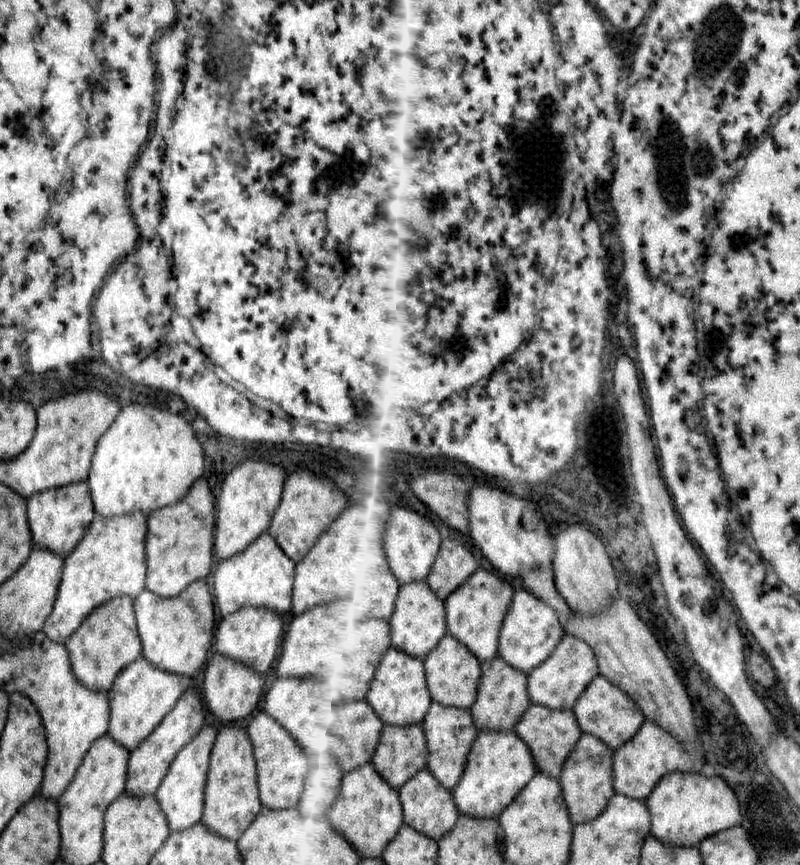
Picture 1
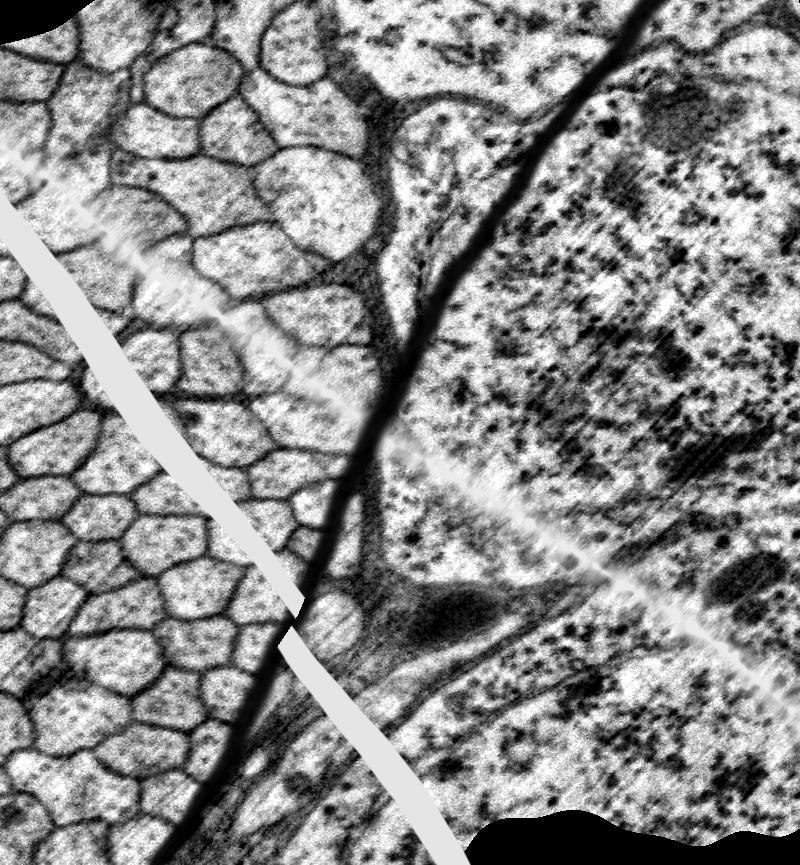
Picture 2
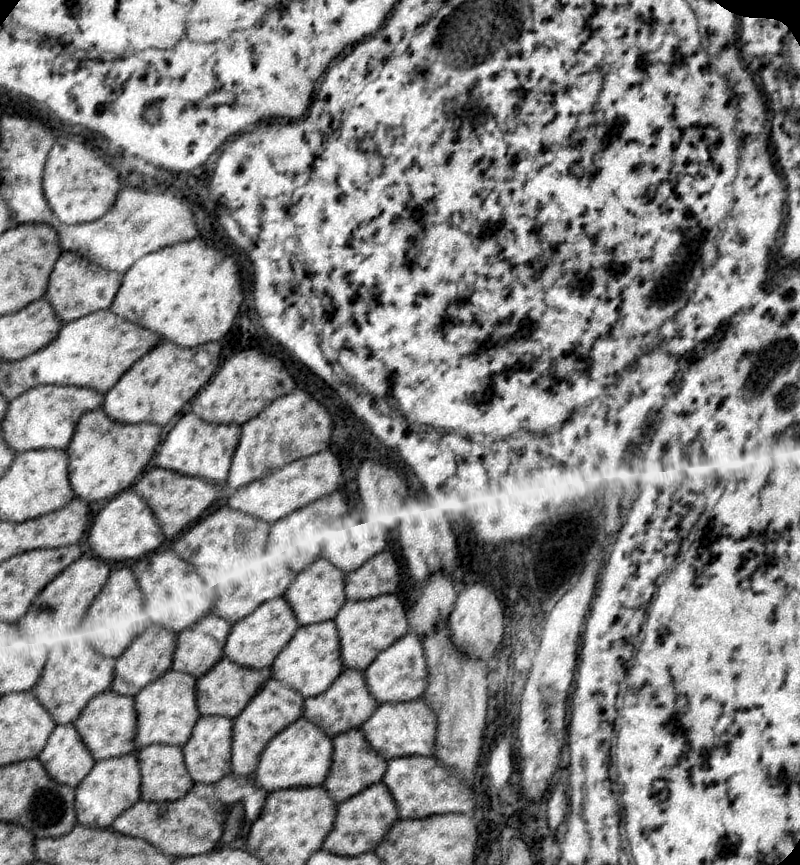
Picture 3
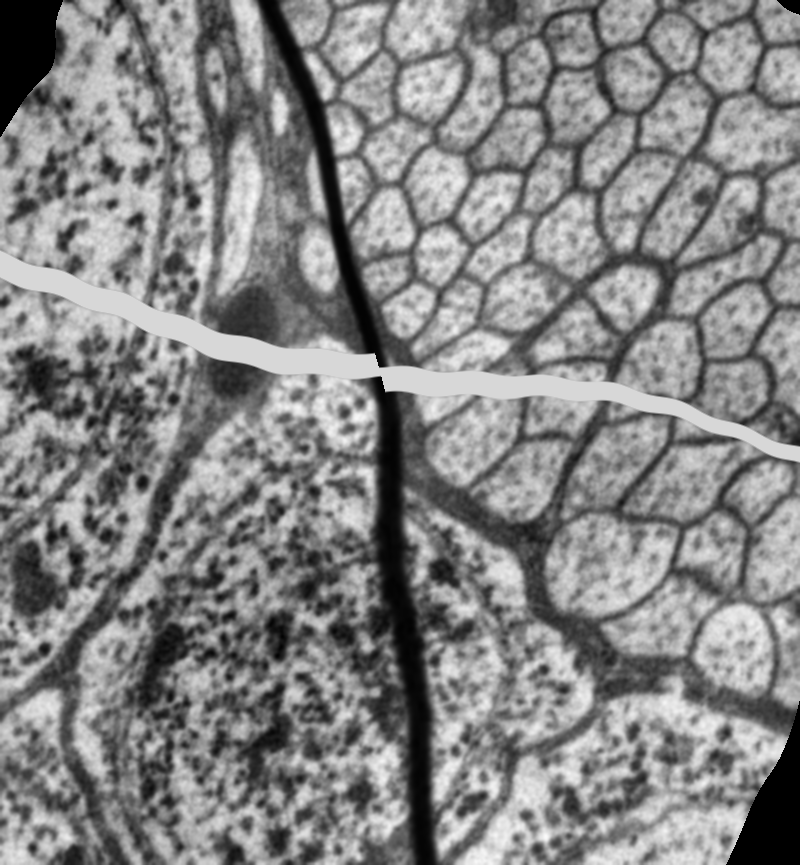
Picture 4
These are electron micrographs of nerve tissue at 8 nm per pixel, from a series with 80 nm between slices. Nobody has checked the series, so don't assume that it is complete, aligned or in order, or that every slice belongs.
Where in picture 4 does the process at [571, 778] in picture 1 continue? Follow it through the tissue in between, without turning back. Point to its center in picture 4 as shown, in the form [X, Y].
[354, 32]

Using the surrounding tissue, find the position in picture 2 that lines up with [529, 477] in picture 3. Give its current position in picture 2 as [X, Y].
[490, 534]

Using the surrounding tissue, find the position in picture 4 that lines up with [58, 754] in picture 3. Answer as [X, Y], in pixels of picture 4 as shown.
[687, 36]

